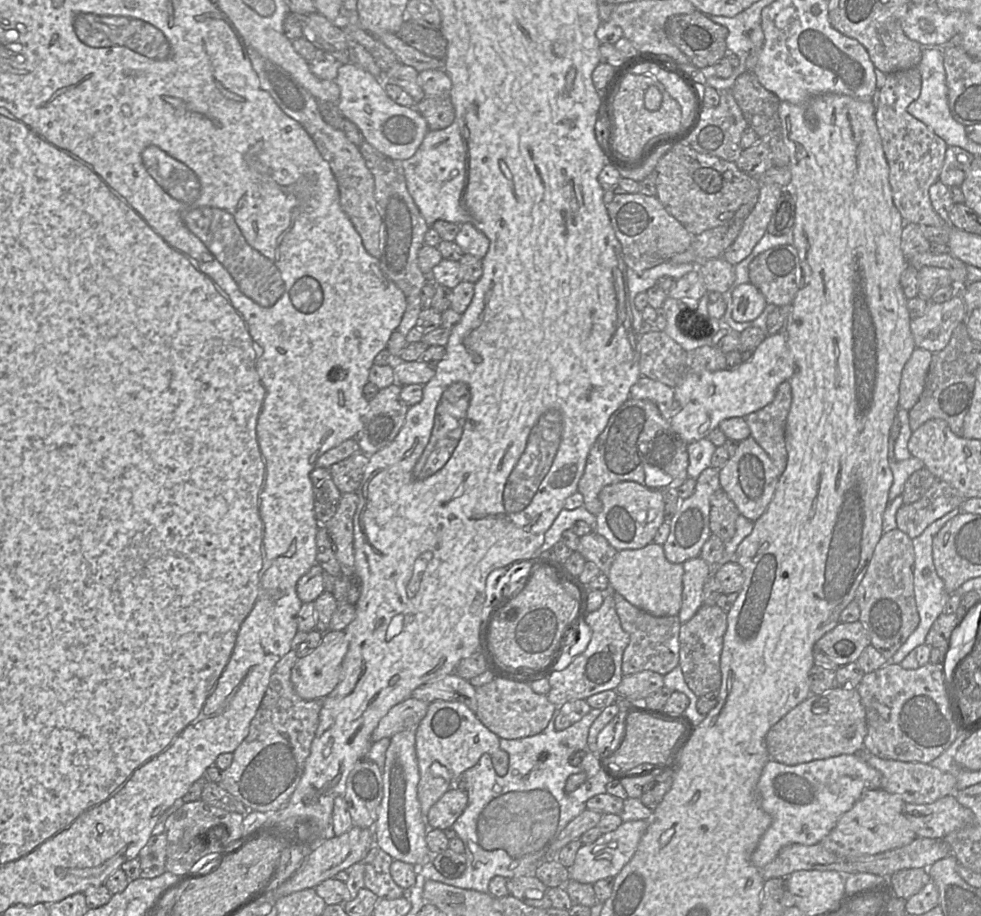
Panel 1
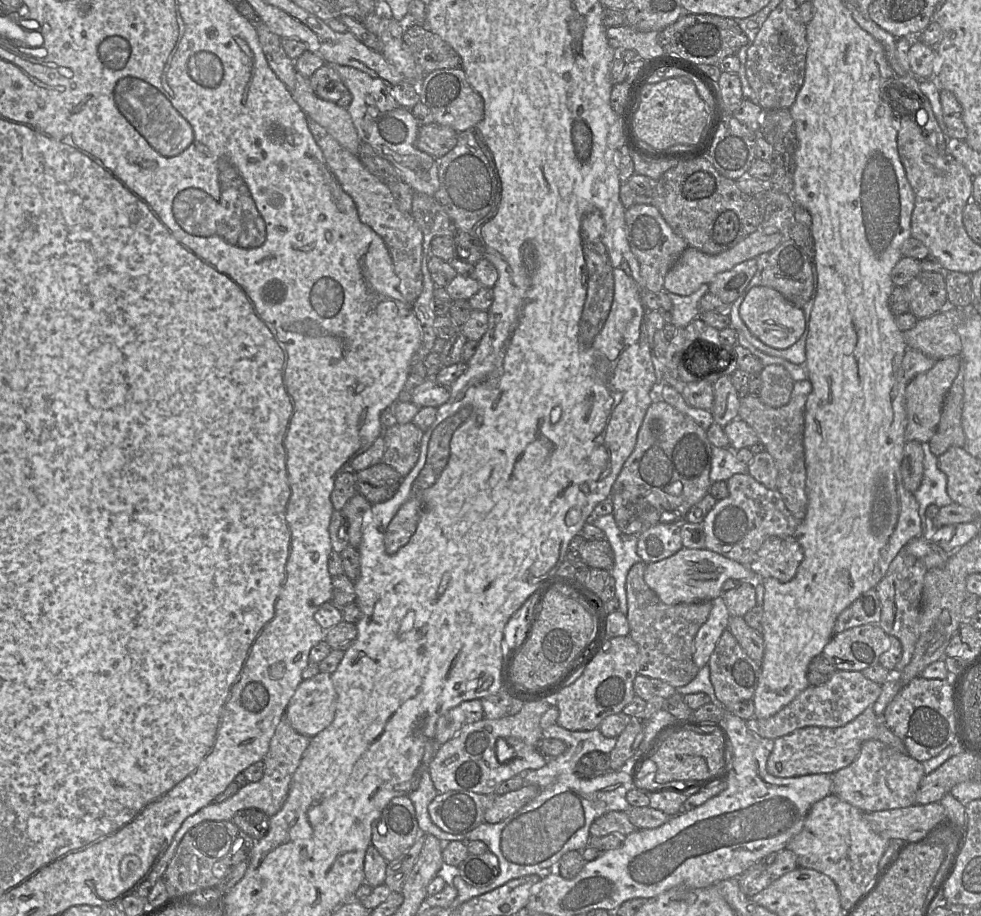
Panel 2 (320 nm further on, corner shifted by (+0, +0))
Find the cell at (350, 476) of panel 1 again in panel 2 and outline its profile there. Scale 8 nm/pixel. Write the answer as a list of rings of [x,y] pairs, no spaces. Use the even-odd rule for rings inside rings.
[[[384,462],[354,473],[358,493],[371,504],[391,499],[397,493],[403,480],[395,469]]]

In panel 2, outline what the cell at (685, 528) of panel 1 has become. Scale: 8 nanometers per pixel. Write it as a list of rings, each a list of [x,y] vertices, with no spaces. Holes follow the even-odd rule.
[[[749,473],[735,474],[726,482],[728,497],[718,500],[702,522],[706,536],[705,547],[750,567],[768,537],[794,536],[801,521],[788,511],[778,490],[766,488]]]

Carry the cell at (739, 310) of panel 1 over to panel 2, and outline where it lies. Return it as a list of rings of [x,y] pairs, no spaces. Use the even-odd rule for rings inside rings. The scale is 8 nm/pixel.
[[[763,285],[752,288],[743,300],[739,314],[750,332],[765,345],[786,349],[803,335],[806,321],[803,309],[796,307],[778,291]]]

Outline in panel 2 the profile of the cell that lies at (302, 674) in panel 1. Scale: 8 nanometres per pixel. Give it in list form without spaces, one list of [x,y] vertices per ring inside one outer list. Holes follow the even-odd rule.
[[[320,671],[312,678],[301,681],[288,703],[285,717],[295,731],[312,738],[332,723],[335,708],[336,691],[331,674]]]

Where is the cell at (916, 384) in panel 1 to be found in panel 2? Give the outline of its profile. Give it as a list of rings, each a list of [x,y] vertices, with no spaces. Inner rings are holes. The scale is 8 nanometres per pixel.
[[[946,357],[937,360],[930,370],[918,374],[908,383],[905,392],[907,412],[905,441],[929,443],[937,430],[945,397],[960,368],[960,357]]]

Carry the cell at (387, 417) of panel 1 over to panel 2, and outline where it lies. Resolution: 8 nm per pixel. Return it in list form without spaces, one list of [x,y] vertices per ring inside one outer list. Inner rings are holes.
[[[413,422],[385,428],[382,437],[385,451],[382,462],[395,469],[403,478],[414,468],[419,458],[423,431]]]

